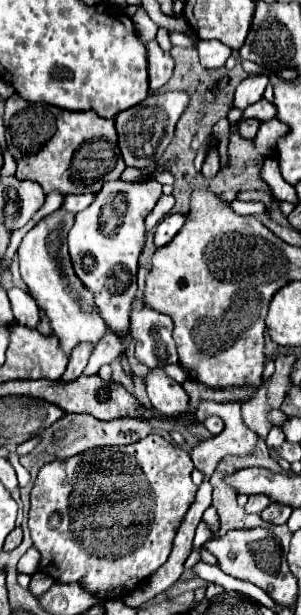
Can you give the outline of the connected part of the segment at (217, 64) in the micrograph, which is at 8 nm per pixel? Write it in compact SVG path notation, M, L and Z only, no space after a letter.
M198 40L198 54L204 68L222 68L232 50L218 40Z

